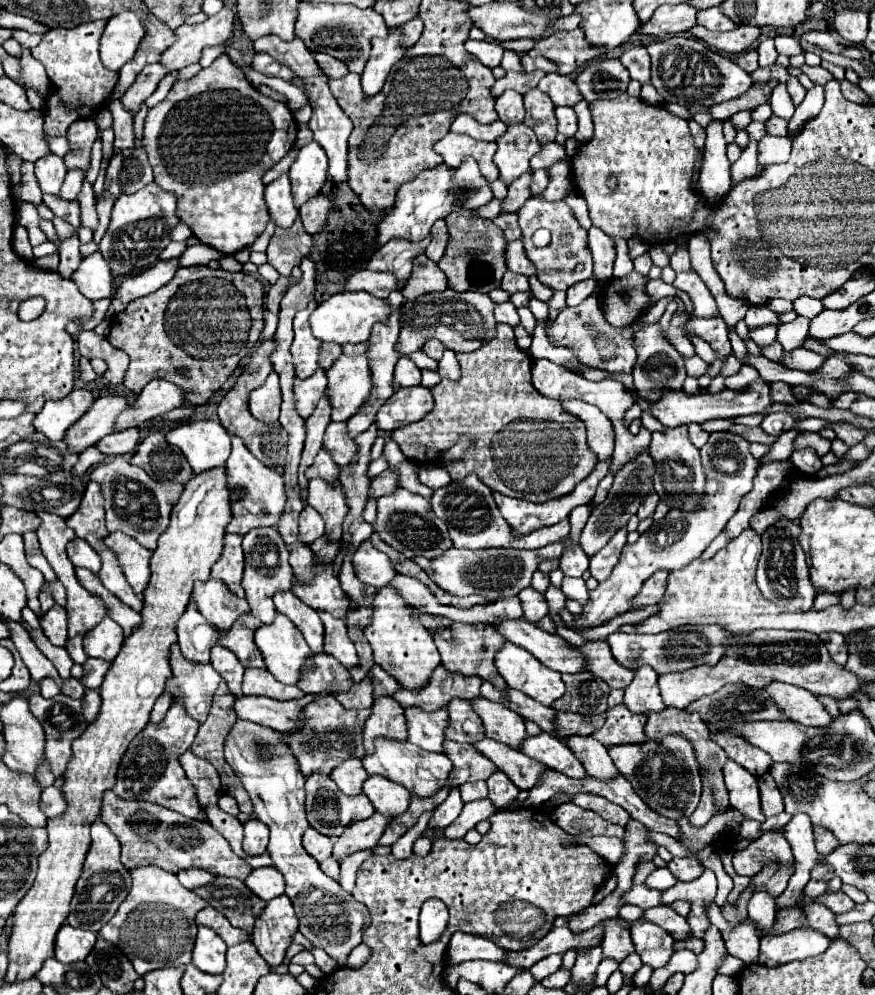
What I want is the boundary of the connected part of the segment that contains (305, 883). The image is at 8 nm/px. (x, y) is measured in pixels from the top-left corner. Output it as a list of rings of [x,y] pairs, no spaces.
[[[238,720],[232,726],[224,742],[224,756],[252,798],[254,816],[270,828],[268,852],[274,866],[286,878],[286,896],[292,900],[298,914],[300,932],[344,968],[352,948],[362,944],[362,934],[370,926],[370,912],[364,904],[354,900],[352,894],[344,892],[336,880],[328,878],[302,846],[302,834],[308,828],[304,814],[306,776],[300,772],[296,756],[280,732],[246,720]]]

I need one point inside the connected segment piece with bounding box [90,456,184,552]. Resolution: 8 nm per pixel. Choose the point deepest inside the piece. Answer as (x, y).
(136, 505)

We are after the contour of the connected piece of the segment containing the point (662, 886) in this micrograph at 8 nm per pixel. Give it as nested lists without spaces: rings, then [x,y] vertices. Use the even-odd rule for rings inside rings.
[[[656,868],[652,872],[652,876],[646,878],[646,884],[648,888],[654,888],[654,890],[666,890],[666,888],[672,888],[678,880],[672,876],[672,872],[668,868]]]

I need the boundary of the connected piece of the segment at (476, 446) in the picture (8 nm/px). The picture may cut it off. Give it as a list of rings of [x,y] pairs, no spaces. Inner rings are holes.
[[[498,324],[496,338],[492,338],[492,342],[486,342],[480,350],[476,350],[472,354],[456,354],[456,358],[462,368],[462,378],[458,382],[442,380],[436,388],[432,388],[432,396],[436,402],[432,414],[428,414],[420,422],[396,428],[390,434],[390,438],[396,440],[396,444],[404,452],[404,456],[416,464],[422,464],[422,462],[432,464],[440,458],[442,452],[446,452],[448,448],[452,448],[458,442],[458,436],[470,436],[472,438],[472,448],[468,450],[470,454],[464,454],[460,460],[448,462],[444,466],[452,480],[460,480],[460,478],[468,476],[470,472],[476,472],[488,488],[492,488],[494,492],[500,492],[504,496],[510,496],[510,498],[546,502],[546,500],[568,496],[576,488],[576,484],[582,482],[594,470],[596,456],[586,444],[584,422],[580,422],[576,416],[564,412],[564,408],[560,406],[558,400],[544,398],[532,386],[532,376],[530,376],[532,358],[530,358],[530,354],[526,354],[524,350],[520,350],[516,346],[514,330],[510,326]],[[522,422],[558,422],[558,424],[566,426],[566,430],[570,432],[570,438],[558,438],[558,444],[550,444],[550,440],[542,440],[542,438],[520,438],[520,436],[516,436],[520,432],[514,432],[514,430],[520,430],[522,426],[518,426],[518,424],[522,424]]]

